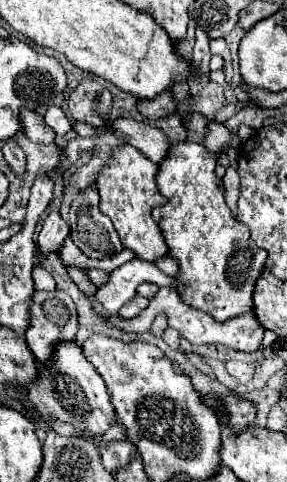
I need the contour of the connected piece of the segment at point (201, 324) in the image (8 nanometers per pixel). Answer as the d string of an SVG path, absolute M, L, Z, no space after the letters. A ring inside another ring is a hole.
M162 286L162 288L156 292L156 296L150 300L150 306L148 306L146 310L142 310L138 316L134 316L132 320L122 320L122 318L114 318L114 316L110 316L110 318L102 316L102 320L104 320L108 326L114 326L114 328L118 328L118 330L122 330L122 332L142 334L142 332L148 332L150 322L154 320L156 312L164 312L164 314L168 316L168 324L170 324L174 330L178 330L178 332L180 332L186 340L190 340L192 344L222 344L222 346L228 346L228 348L234 348L234 350L244 350L244 352L254 352L254 350L260 350L260 346L262 346L264 328L262 328L262 324L258 322L256 314L248 312L248 314L244 314L244 316L236 316L236 318L226 320L224 324L220 324L220 322L212 320L212 316L208 316L206 312L196 310L196 308L184 304L184 302L176 296L174 288L170 288L170 286Z

